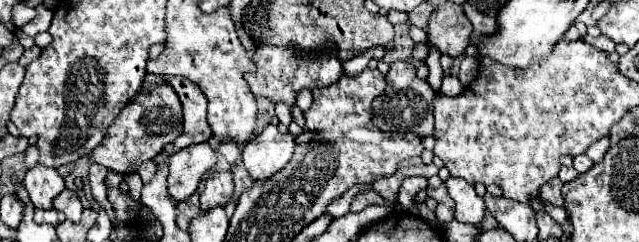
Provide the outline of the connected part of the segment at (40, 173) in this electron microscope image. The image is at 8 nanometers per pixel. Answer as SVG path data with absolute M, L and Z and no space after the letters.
M36 165L26 173L24 187L34 207L52 209L52 199L64 189L64 179L58 175L56 169Z

